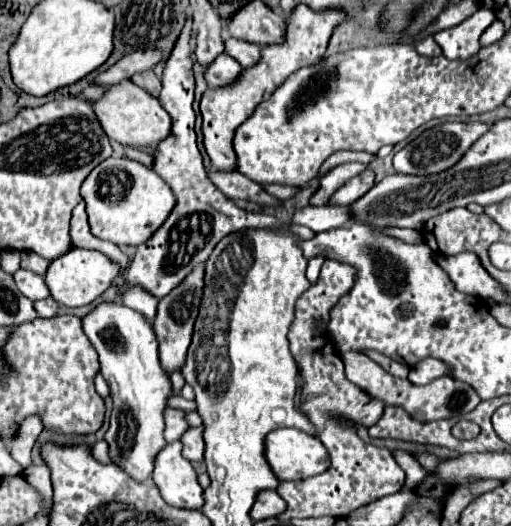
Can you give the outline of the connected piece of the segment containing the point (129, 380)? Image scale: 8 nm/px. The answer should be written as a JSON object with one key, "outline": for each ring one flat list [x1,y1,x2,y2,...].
{"outline":[[102,302,82,318,82,328,100,356,100,374,108,382,110,396,114,400,110,428,104,436,104,440,108,442,110,460,116,466,120,466,126,474,130,474,130,478,136,478,136,482,144,482,150,478,154,470,154,458,158,456,158,450,166,446,162,436,162,430,164,430,162,410,166,408,166,398,172,394,170,378,166,376,158,360,158,344,156,344,152,326,150,322,146,322,146,318,142,318,142,314,136,314,134,310,130,310,120,302]]}

